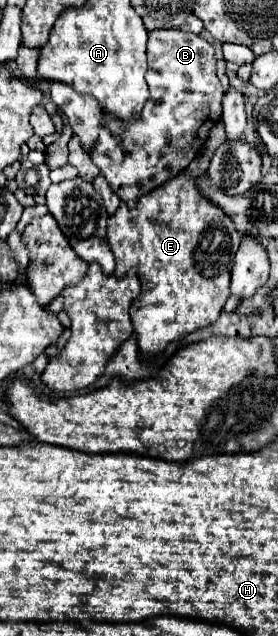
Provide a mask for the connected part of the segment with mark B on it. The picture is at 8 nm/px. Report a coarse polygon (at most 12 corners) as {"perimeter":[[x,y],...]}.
{"perimeter":[[149,32],[151,98],[51,98],[129,208],[199,154],[221,114],[215,50]]}

